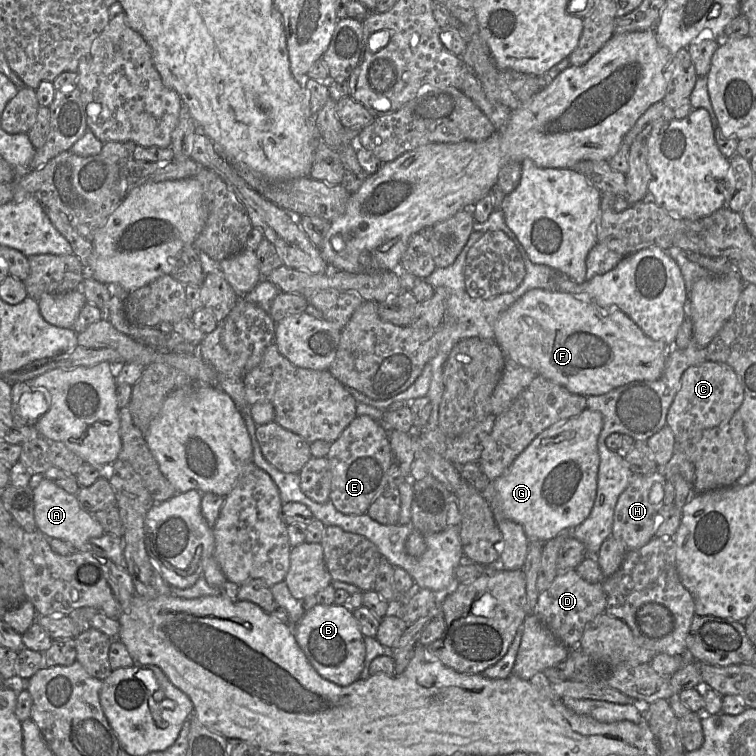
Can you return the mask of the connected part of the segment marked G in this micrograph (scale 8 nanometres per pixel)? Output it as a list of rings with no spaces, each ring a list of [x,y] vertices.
[[[585,408],[578,416],[561,420],[542,431],[510,467],[491,482],[504,517],[520,524],[530,542],[544,544],[561,533],[571,532],[589,516],[597,491],[598,438],[602,428],[602,414]]]

